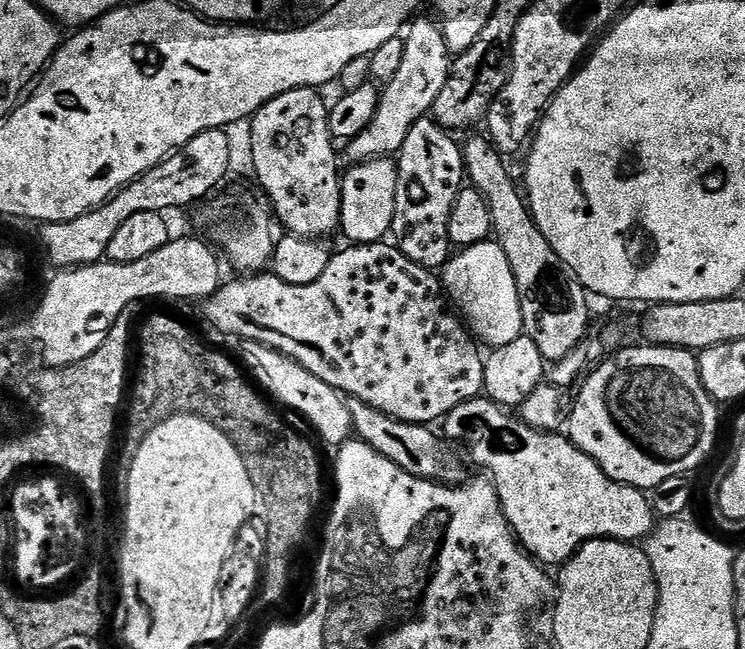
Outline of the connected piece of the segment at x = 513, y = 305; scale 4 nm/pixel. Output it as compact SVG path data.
M485 242L471 244L468 248L460 248L442 269L442 288L451 307L459 313L468 331L481 345L488 344L489 349L501 348L507 346L509 342L514 342L514 338L524 335L518 282L514 282L514 270L510 270L510 262L506 259L506 254L500 244Z

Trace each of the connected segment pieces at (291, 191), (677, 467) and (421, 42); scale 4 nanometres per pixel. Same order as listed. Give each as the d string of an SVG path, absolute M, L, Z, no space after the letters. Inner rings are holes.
M299 88L298 90L290 90L286 94L278 94L278 98L274 98L270 102L262 105L257 112L250 117L250 125L252 124L252 168L256 171L256 180L264 187L263 195L266 197L272 210L275 219L284 227L285 233L293 236L300 236L304 240L323 241L324 236L328 236L333 231L334 233L340 226L340 182L342 179L342 168L336 165L336 156L338 160L338 148L334 143L330 134L330 126L328 125L328 110L329 105L324 104L324 100L320 97L321 93L314 88Z
M625 347L587 373L568 413L566 435L587 456L594 458L596 465L612 480L632 488L653 490L668 478L692 474L711 454L720 416L716 413L717 401L712 400L710 394L706 394L706 386L702 386L697 353L686 348L643 347Z
M432 18L413 19L407 25L403 42L400 69L394 73L394 78L390 78L388 84L383 85L376 113L374 118L370 118L370 126L366 126L362 134L343 145L342 156L343 159L344 156L348 159L349 165L395 157L402 142L406 142L406 134L410 134L414 122L425 119L431 113L438 94L442 94L442 86L446 86L450 71L450 53L439 23Z

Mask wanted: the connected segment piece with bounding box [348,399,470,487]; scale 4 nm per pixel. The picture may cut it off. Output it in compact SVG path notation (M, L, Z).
M349 399L348 409L352 419L353 433L370 445L375 452L390 458L390 462L394 462L402 470L423 480L435 480L448 487L460 487L469 483L468 468L460 461L459 454L454 449L447 448L452 446L445 443L439 435L436 437L429 425L395 420L382 414L382 410L374 410L374 406L361 400Z

